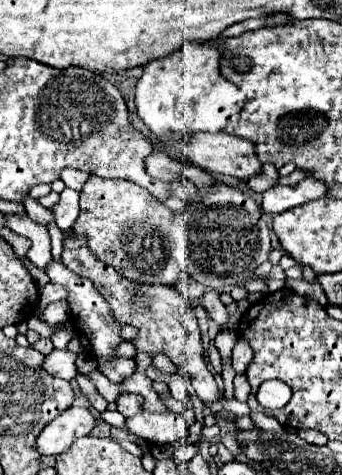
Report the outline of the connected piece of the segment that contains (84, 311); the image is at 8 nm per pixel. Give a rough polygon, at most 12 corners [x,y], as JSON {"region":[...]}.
{"region":[[51,262],[47,276],[69,290],[71,320],[97,358],[113,358],[123,324],[93,282]]}

